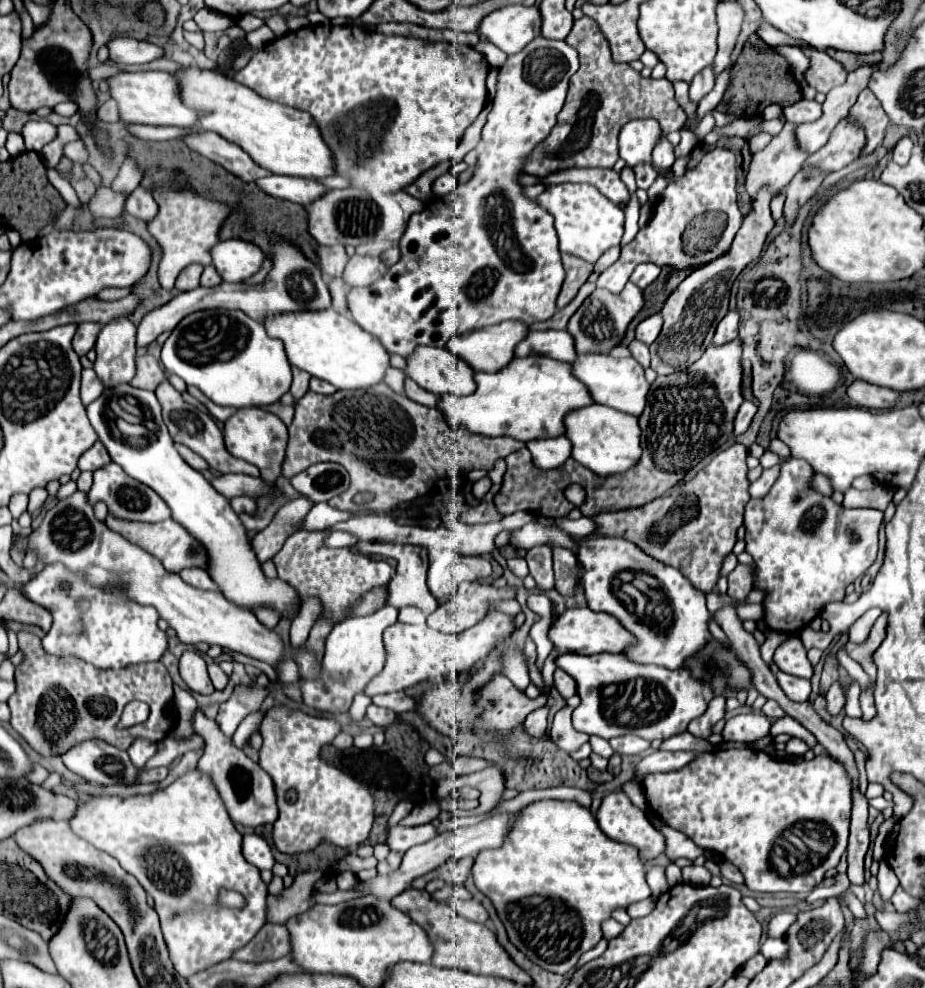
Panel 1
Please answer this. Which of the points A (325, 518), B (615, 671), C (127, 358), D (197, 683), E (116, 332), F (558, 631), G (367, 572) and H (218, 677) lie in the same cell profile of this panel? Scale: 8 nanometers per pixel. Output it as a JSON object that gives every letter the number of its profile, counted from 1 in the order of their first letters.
{"A":1,"B":2,"C":3,"D":4,"E":3,"F":5,"G":6,"H":7}

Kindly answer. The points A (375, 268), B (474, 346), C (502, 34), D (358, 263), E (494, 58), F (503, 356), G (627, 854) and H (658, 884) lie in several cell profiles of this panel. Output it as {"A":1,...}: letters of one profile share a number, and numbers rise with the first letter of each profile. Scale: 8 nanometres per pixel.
{"A":1,"B":2,"C":3,"D":1,"E":4,"F":2,"G":5,"H":6}

